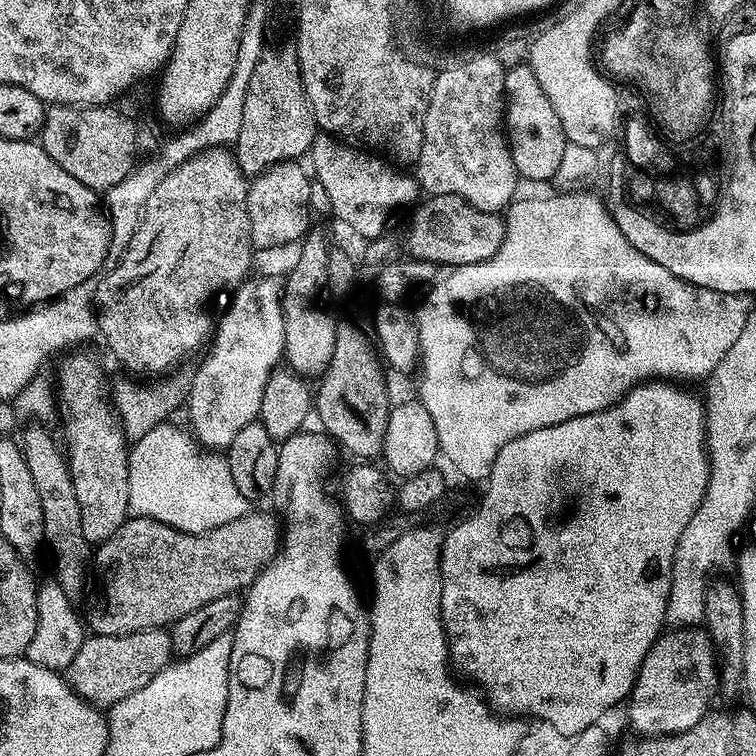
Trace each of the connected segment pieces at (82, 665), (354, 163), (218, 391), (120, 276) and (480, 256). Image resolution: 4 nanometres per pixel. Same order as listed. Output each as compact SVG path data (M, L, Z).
M148 628L145 632L131 632L121 636L89 635L74 654L74 662L66 669L66 679L72 691L85 704L107 710L112 705L130 698L134 690L142 690L173 657L172 641L164 628Z
M331 134L317 135L310 149L311 156L313 168L311 171L314 173L315 183L319 191L320 188L324 191L333 214L360 236L373 238L385 235L384 227L387 226L392 211L402 207L403 204L411 205L417 199L418 184L411 175L403 176L400 173L403 171L393 166L387 159L371 151L349 146Z
M285 275L255 276L245 279L233 292L232 302L221 320L218 320L211 337L212 349L208 357L200 364L196 377L191 377L186 397L186 412L192 419L190 425L195 439L210 450L224 450L230 442L234 442L234 434L242 430L260 415L262 406L262 390L266 390L266 382L277 371L284 354L285 326L281 312L281 294L285 288Z
M223 146L194 154L154 186L154 194L150 194L140 224L120 260L95 281L99 335L126 367L138 372L166 368L209 339L214 320L208 317L204 303L227 284L239 285L253 267L248 234L249 183L235 155Z
M454 194L429 195L422 200L415 205L416 213L408 224L407 255L411 259L434 262L441 266L477 264L489 260L498 246L502 246L504 220L497 213L480 212Z

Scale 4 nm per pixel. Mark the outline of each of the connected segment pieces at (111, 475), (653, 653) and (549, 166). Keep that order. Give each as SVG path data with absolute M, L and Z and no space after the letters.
M72 356L60 368L58 404L64 407L64 432L72 445L66 448L68 472L74 482L74 495L82 510L82 538L99 546L129 519L130 478L129 441L109 399L96 385L96 364L88 356Z
M676 626L671 630L661 634L654 646L650 646L626 704L628 716L640 734L685 732L713 707L718 685L716 645L703 627Z
M527 63L507 69L505 74L506 135L517 174L525 181L552 180L562 162L564 131L546 90L542 90L534 70Z

